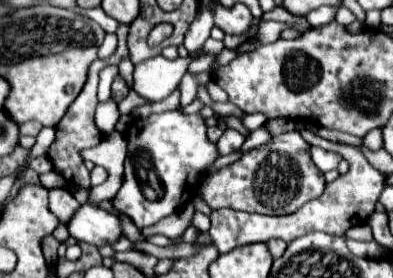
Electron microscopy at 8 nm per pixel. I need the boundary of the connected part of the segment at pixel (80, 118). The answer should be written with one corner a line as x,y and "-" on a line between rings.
120,24
118,30
116,30
116,34
118,34
118,48
116,48
116,52
114,52
110,58
106,58
106,60
100,60
100,58
98,58
98,60
92,62
92,66
90,66
90,70
88,70
88,82
84,84
84,88
82,88
82,92
78,94
78,98
70,104
68,112
64,114
64,118
58,122
58,126
56,126
56,140
54,140
54,144
48,148
48,158
50,158
50,162
52,162
54,172
58,172
66,182
76,184
76,186
82,186
82,188
90,188
90,172
86,170
86,166
84,166
84,162
82,162
82,158
80,158
80,150
82,150
82,148
88,148
88,146
96,146
96,144
100,144
102,138
104,138
104,134
100,132
100,128
98,128
96,122
94,122
94,112
96,112
96,104
98,104
98,98
96,98
98,72
100,72
104,66
112,64
112,62
120,62
120,60
128,54
128,48
126,48
128,26

